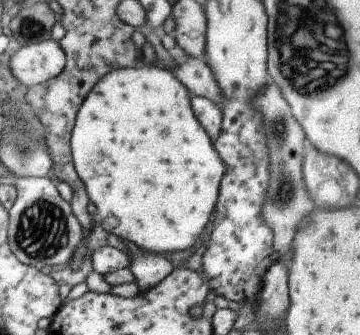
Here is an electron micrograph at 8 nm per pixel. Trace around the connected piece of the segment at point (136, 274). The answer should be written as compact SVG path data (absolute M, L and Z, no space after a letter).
M122 241L122 243L127 247L127 254L131 257L128 269L139 291L156 285L172 271L173 266L166 257L142 252L132 242Z

